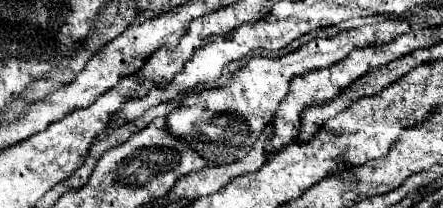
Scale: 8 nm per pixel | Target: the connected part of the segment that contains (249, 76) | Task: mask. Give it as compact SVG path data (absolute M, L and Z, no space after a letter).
M357 27L329 39L313 39L277 59L251 57L247 65L231 75L231 83L183 97L179 107L167 115L165 129L169 129L173 137L189 143L189 147L197 151L199 157L205 157L213 167L241 161L257 143L263 127L273 119L273 113L289 91L289 81L307 69L325 69L335 65L345 55L349 55L353 47L375 45L381 41L381 37L365 35L365 31L365 27Z

